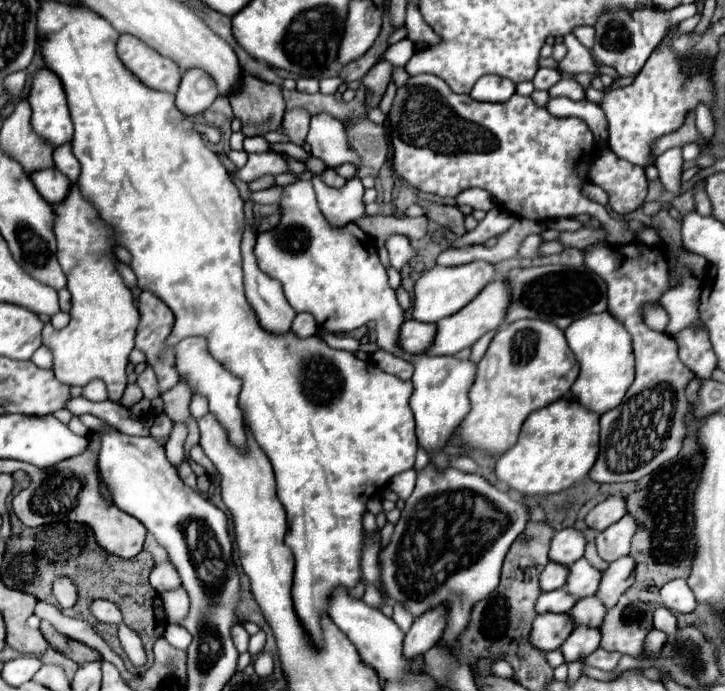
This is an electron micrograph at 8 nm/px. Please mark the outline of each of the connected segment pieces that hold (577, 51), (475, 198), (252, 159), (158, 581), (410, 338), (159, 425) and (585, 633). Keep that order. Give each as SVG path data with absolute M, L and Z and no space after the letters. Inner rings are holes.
M567 34L565 36L565 46L567 46L567 56L559 62L559 70L561 72L595 72L595 60L591 56L591 52L573 36Z
M467 188L463 190L461 194L457 194L455 202L461 206L461 204L469 204L473 210L491 210L495 206L495 200L491 198L489 192L481 190L481 188Z
M249 154L249 160L243 168L235 170L235 178L237 176L263 176L263 174L279 174L289 170L287 164L273 154Z
M171 562L161 564L161 566L155 566L153 572L151 572L151 586L153 586L159 594L179 588L179 586L181 586L181 580L179 580L179 574L177 574L175 566L173 566Z
M405 320L399 330L399 348L407 354L421 354L431 346L433 336L435 336L435 324Z
M157 414L155 416L155 424L151 426L151 436L155 438L155 440L161 440L163 444L169 440L169 436L171 436L171 430L173 430L173 420L167 416L167 414Z
M577 626L571 636L563 642L561 652L565 656L565 662L585 662L585 658L589 654L593 654L599 648L599 628L585 628L585 626Z

